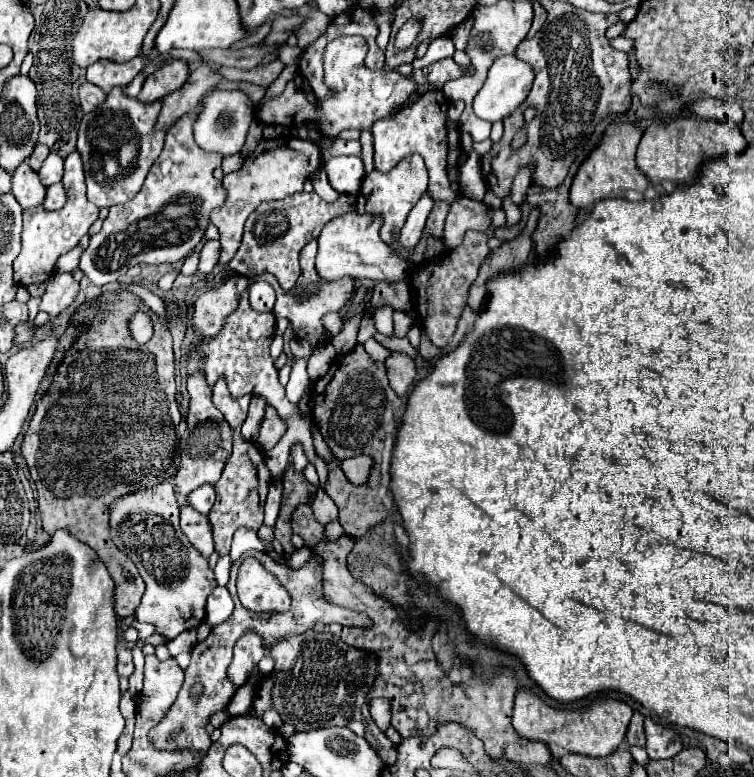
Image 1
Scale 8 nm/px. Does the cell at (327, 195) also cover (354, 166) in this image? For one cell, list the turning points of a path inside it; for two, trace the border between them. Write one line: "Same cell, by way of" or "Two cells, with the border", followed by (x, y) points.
Two cells, with the border (323, 166), (325, 167), (325, 172), (327, 178), (329, 179), (329, 184), (331, 184), (331, 186), (338, 193), (340, 193), (340, 195)

